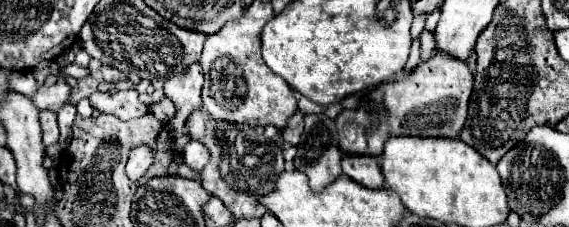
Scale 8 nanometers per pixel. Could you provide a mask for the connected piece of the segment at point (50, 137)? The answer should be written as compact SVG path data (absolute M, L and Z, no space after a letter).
M42 110L40 112L40 124L42 124L42 140L46 146L52 146L58 142L58 122L56 122L56 112L52 110Z

